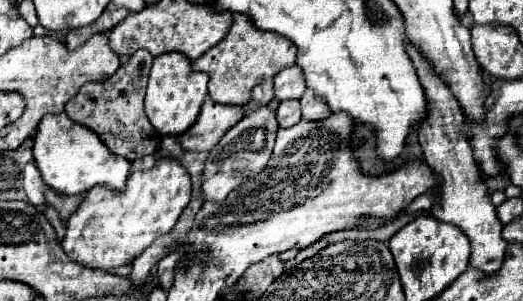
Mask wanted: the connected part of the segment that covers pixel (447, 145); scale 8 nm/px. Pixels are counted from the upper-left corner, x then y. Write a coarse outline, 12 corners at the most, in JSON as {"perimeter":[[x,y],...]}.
{"perimeter":[[411,41],[425,91],[419,143],[443,179],[439,221],[471,241],[469,265],[499,271],[507,241],[463,137],[449,85]]}

